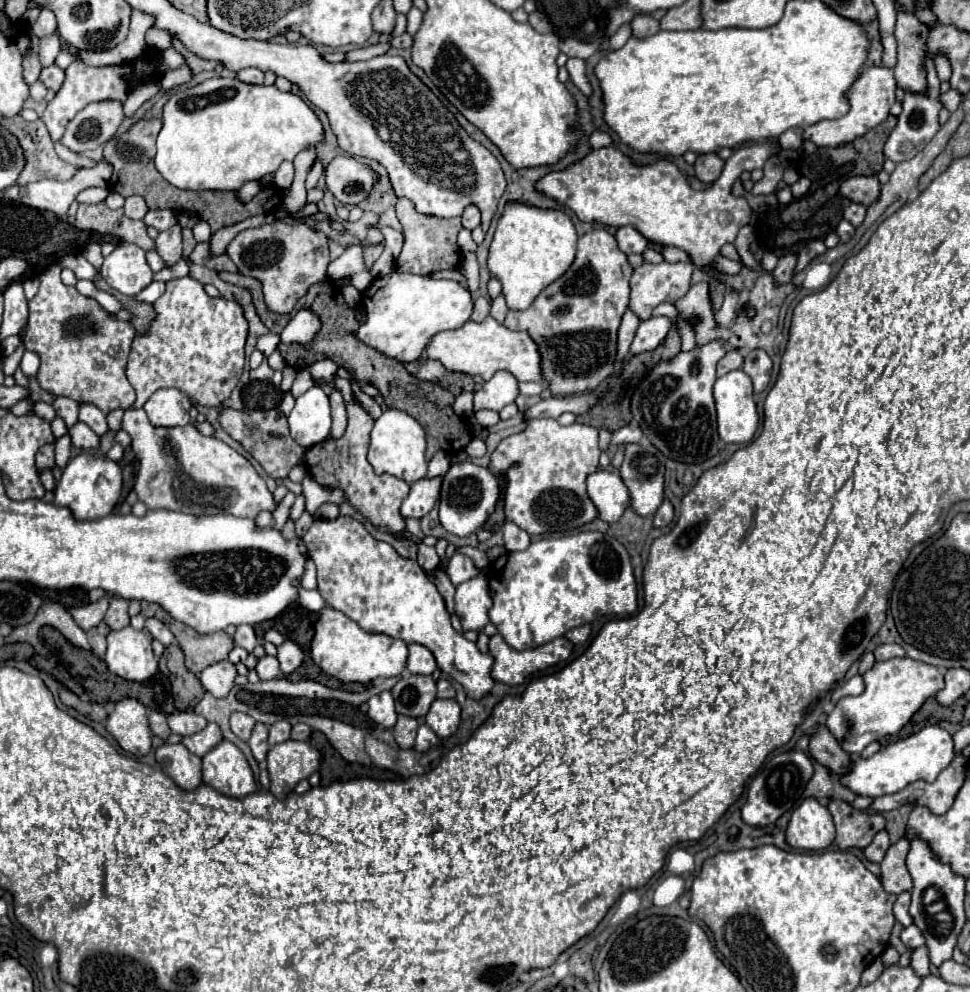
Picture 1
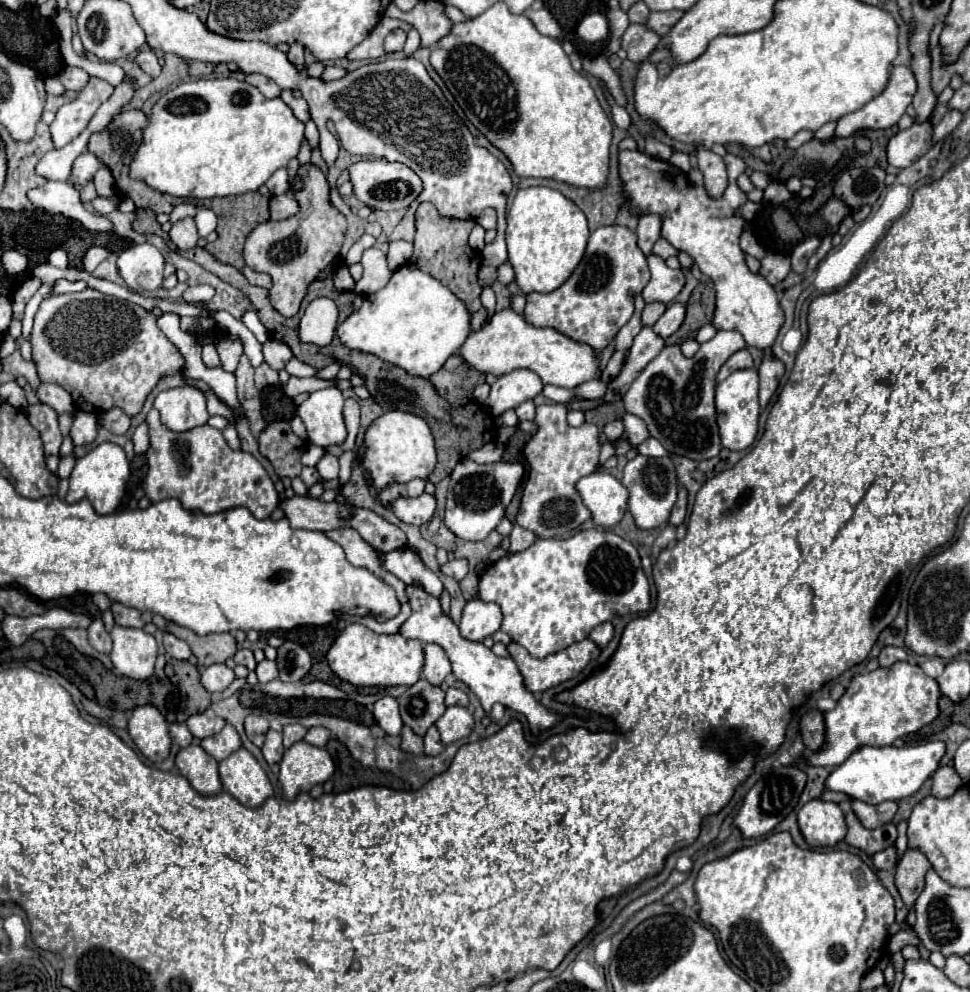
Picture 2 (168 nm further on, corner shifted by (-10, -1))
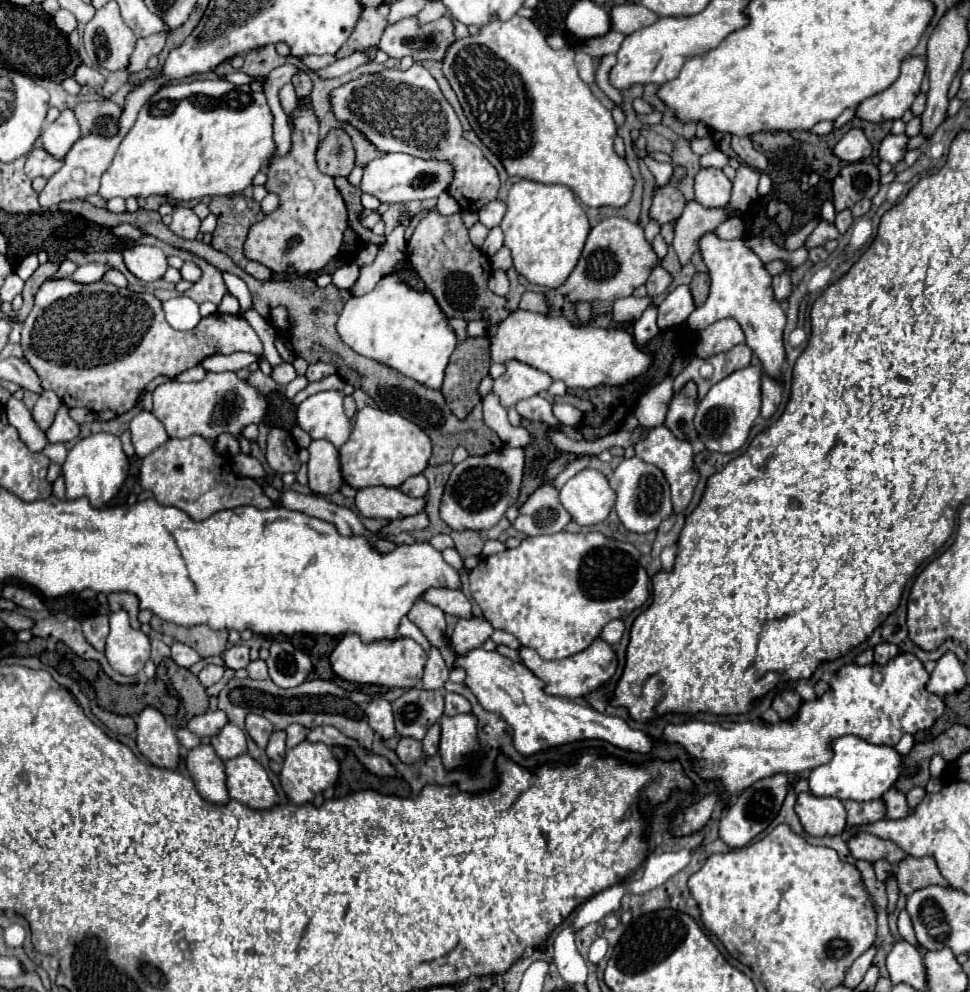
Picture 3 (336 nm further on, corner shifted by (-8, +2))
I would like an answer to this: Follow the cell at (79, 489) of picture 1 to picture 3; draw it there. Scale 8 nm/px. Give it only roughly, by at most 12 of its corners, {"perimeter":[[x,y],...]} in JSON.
{"perimeter":[[112,433],[80,439],[62,463],[66,499],[104,507],[128,475]]}

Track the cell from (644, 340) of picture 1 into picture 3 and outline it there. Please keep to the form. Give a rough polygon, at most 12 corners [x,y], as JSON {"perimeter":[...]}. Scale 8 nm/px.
{"perimeter":[[676,287],[658,307],[658,327],[670,329],[696,309],[690,287]]}

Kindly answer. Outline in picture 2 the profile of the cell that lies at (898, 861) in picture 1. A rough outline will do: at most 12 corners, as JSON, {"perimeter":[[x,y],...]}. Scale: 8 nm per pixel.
{"perimeter":[[908,848],[896,866],[896,888],[908,908],[932,864]]}

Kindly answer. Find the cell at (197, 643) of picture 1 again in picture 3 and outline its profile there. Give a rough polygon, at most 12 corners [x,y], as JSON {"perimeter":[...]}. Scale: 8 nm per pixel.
{"perimeter":[[152,617],[150,627],[180,643],[200,657],[222,655],[228,631],[206,625],[182,627]]}

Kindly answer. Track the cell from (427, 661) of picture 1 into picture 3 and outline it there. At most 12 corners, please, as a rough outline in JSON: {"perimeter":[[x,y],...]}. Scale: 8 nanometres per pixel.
{"perimeter":[[436,647],[428,653],[422,687],[440,689],[448,681],[446,663]]}

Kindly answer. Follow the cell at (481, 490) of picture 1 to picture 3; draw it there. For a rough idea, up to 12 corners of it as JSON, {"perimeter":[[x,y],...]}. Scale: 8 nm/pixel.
{"perimeter":[[524,449],[466,457],[444,487],[454,531],[490,529],[516,503]]}

